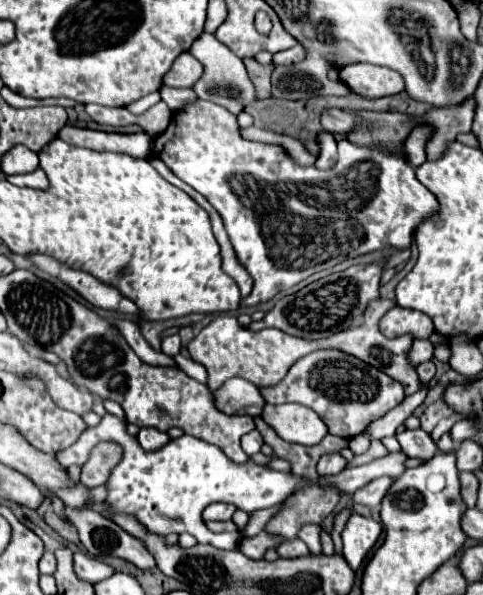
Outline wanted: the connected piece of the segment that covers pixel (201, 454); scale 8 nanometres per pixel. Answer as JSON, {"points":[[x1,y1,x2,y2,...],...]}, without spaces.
{"points":[[105,415,97,427,89,427,79,441,55,457,61,467,79,465,83,467,91,455,91,449,101,441,113,441,121,445,123,457,119,465,111,469,111,475,105,483,107,487,107,511,109,513,125,513,133,515,149,533,159,537,167,537,171,533,189,533,197,539,197,543,207,543,219,549,235,549,241,541,241,533,213,533,201,519,201,513,207,505,215,501,223,501,235,505,237,509,247,513,281,505,295,489,303,487,303,479,291,473,271,471,265,465,255,465,247,461,237,465,229,461,223,451,207,441,201,441,193,435,181,435,179,439,171,439,159,451,143,451,137,441,125,431,126,421,115,415]]}

